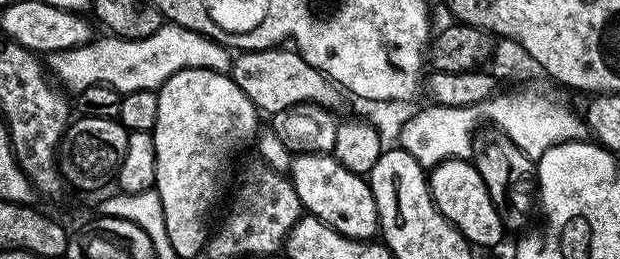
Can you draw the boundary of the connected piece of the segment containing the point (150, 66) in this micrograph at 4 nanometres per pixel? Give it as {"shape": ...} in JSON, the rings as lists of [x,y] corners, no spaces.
{"shape":[[[170,22],[164,23],[157,34],[149,34],[149,38],[144,40],[123,40],[110,34],[103,34],[99,38],[79,48],[50,53],[50,75],[68,93],[78,94],[98,84],[115,88],[120,94],[146,88],[157,90],[170,76],[186,68],[208,68],[214,72],[230,73],[233,63],[232,53],[216,40]]]}

